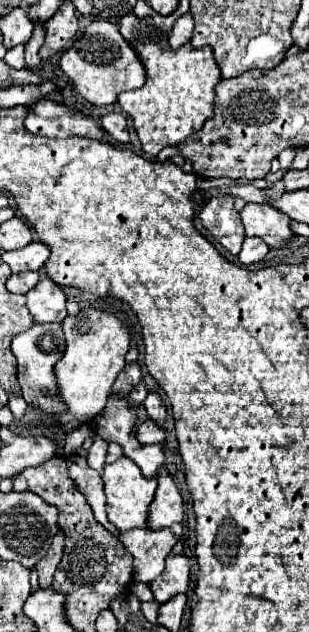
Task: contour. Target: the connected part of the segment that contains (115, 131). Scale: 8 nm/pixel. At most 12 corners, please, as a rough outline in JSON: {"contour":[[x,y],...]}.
{"contour":[[122,113],[102,117],[110,139],[128,143],[128,123]]}

